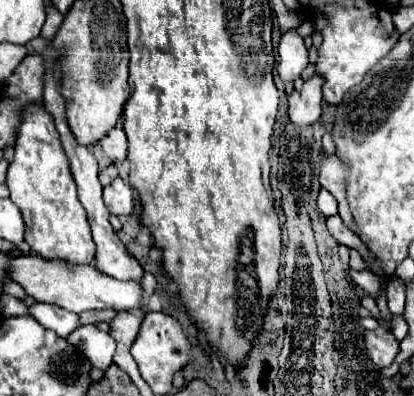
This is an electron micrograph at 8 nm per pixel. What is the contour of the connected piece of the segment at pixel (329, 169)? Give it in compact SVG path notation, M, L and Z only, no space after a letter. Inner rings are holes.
M319 151L319 165L321 165L321 173L319 173L319 183L323 189L327 189L339 203L339 217L343 219L343 223L355 233L355 223L353 223L353 215L349 211L347 205L347 195L345 195L345 179L347 179L347 163L343 163L337 153L325 153Z

